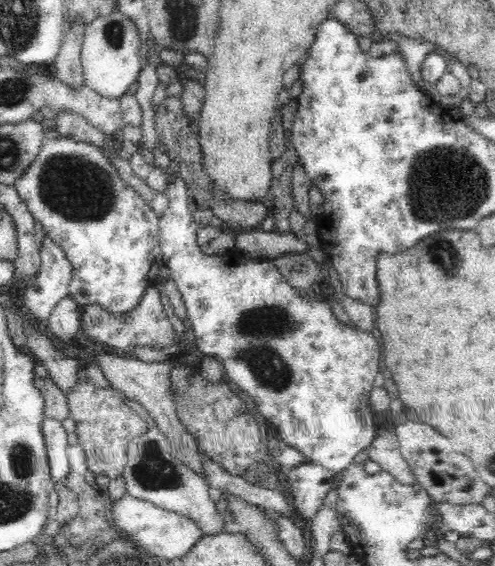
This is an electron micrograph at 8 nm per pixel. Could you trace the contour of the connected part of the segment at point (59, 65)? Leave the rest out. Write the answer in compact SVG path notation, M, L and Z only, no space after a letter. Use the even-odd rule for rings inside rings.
M74 22L65 33L65 40L61 40L61 46L53 64L56 76L70 86L72 90L81 89L85 83L81 61L81 45L85 27Z

